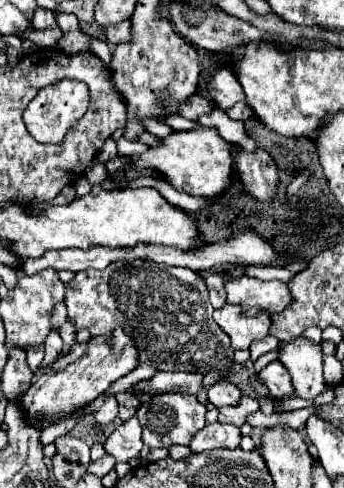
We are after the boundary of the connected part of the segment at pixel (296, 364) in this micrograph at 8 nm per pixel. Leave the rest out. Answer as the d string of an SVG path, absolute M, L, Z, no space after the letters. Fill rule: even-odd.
M304 336L286 342L278 350L278 360L288 368L298 398L310 400L324 392L326 384L322 378L322 358L322 344Z

